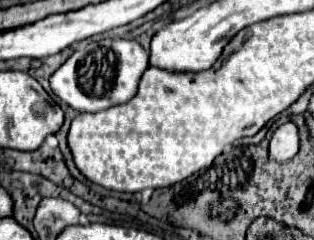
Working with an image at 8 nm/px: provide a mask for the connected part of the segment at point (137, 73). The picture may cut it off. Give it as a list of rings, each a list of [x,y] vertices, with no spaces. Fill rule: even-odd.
[[[103,39],[77,49],[53,75],[51,89],[75,111],[103,111],[127,103],[135,93],[143,71],[149,67],[149,53],[137,41]]]

